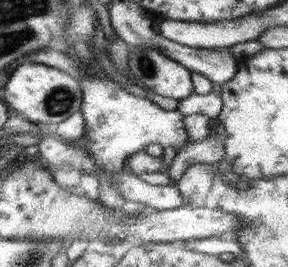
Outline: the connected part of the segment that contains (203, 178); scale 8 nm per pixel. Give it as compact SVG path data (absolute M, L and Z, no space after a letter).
M192 163L178 179L177 190L186 205L203 207L207 192L211 190L213 167L204 163Z

